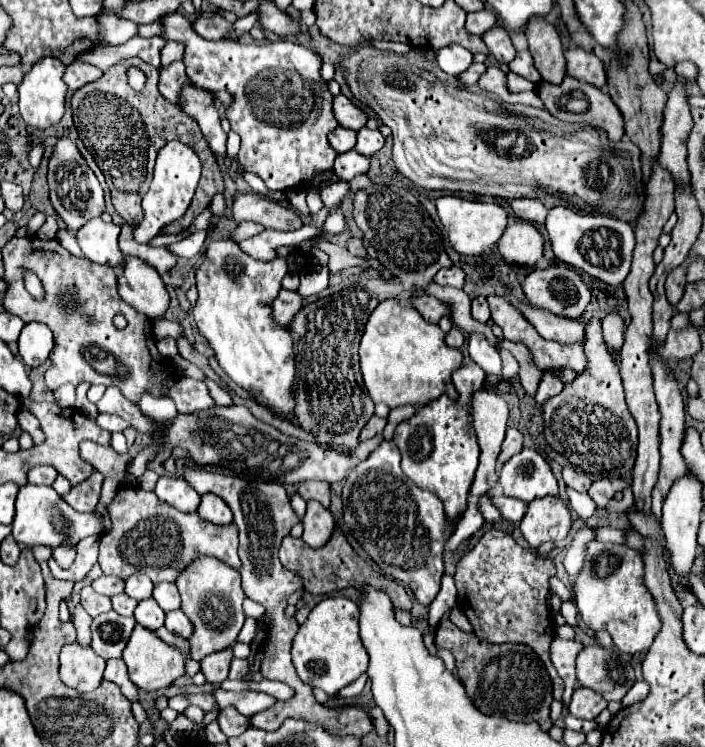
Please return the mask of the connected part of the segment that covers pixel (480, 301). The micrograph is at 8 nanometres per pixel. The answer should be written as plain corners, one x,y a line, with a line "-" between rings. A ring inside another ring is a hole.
478,296
472,300
472,318
478,322
488,322
490,320
490,308
484,296

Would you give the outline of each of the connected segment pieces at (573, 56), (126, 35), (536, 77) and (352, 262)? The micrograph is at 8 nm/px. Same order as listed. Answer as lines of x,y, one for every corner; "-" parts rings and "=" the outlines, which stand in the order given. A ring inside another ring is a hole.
568,48
564,50
566,56
566,74
578,80
584,80
588,84
594,84
598,88
606,86
606,74
602,62
582,48
=
98,14
100,24
100,42
104,44
124,44
136,36
136,24
116,14
=
524,50
524,52
518,52
516,58
508,64
508,68
510,68
512,72
528,78
530,82
540,82
540,80
542,80
540,74
538,74
538,70
534,68
534,62
532,62
530,52
526,52
526,50
=
314,238
316,248
324,250
329,256
328,268
330,272
338,273
348,266
359,266
363,269
367,268
368,264
364,258
356,258
352,256
348,250
340,248
338,244
326,240
326,238

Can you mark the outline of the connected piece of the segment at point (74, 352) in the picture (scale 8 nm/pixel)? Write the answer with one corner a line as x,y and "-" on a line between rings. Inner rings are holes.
12,238
4,246
4,282
8,286
2,298
4,310
20,316
24,322
42,322
54,334
50,368
46,370
46,384
50,390
56,390
62,384
78,386
80,382
90,382
116,386
128,400
136,404
146,390
150,390
155,397
165,394
176,402
178,412
184,414
214,406
214,400
210,398
204,382
182,376
179,378
169,372
166,360
154,348
152,320
148,320
144,314
120,298
118,276
112,266
96,264
88,258
78,258
62,248
56,240
38,240
36,248
34,238
-
22,268
32,270
40,278
44,298
36,300
28,294
22,284
-
114,314
124,314
127,320
124,330
118,330
112,324
-
96,366
110,366
110,372
102,374
100,370
96,370
-
154,372
168,372
163,387
150,384
150,376

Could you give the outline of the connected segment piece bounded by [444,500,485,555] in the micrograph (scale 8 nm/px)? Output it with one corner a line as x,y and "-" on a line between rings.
470,500
468,510
464,512
464,516
462,516
462,520
460,520
460,524
458,524
458,528
456,528
456,532
454,532
454,536
450,537
450,540
448,540
444,547
444,555
456,550
456,548
460,546
460,542
464,542
464,538
472,536
476,530
480,529
484,522
478,505
473,504
472,500

